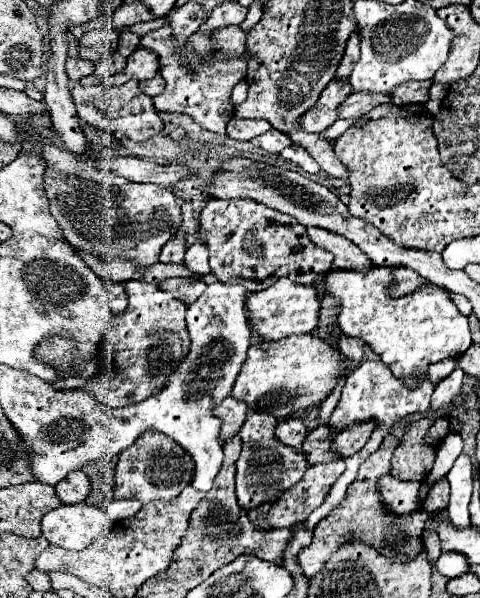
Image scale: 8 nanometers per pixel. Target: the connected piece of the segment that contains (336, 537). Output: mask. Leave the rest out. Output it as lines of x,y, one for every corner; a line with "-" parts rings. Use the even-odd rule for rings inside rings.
391,434
385,436
385,440
381,442
379,450
373,452
361,466
357,472
357,478
353,480
353,484
347,488
347,496
345,500
333,508
313,530
313,542
307,548
301,548
297,554
297,562
301,566
301,572
307,578
313,578
323,564
331,558
331,554
339,548
339,544
347,542
347,540
361,540
367,542
371,546
377,548
377,552
381,552
383,556
391,558
391,560
403,560
403,558
413,558
419,552
419,536
423,534
423,520
425,514
423,512
415,512
411,516
391,516
385,506
379,500
379,490
377,490
377,480
381,476
381,472
389,472
391,470
391,456
393,450
399,446
399,440

